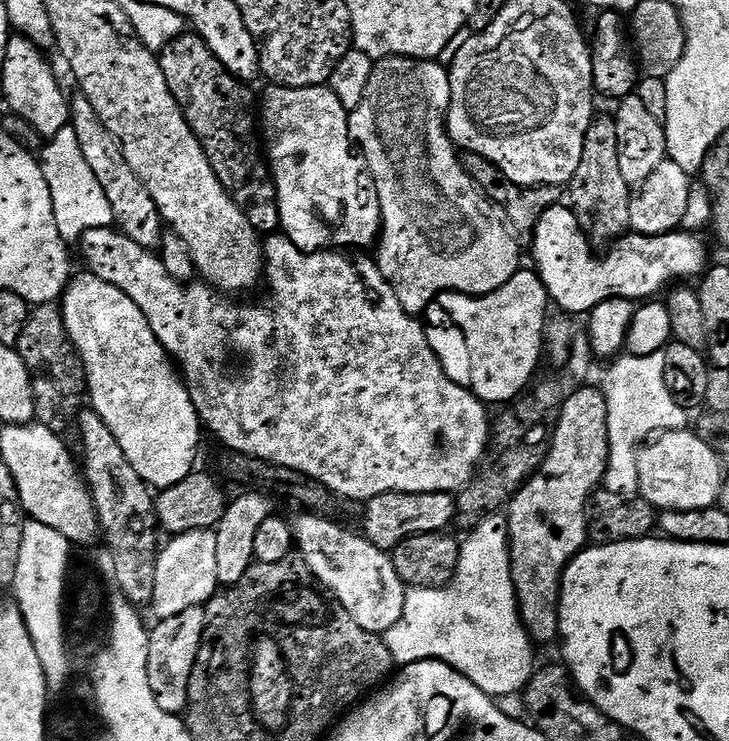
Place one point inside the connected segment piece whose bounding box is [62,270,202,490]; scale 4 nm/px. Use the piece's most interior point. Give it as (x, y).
(135, 387)

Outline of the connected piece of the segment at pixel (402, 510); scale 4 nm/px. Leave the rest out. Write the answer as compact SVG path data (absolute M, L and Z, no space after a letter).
M391 492L390 494L378 494L372 500L367 501L363 508L363 535L368 537L371 544L378 546L387 553L391 553L393 548L396 548L411 536L444 532L451 529L456 519L455 499L446 492L427 492L426 494Z

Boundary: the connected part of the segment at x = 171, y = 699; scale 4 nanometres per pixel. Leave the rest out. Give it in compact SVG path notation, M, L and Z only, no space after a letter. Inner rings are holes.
M191 608L182 610L182 614L174 614L174 618L159 621L150 632L150 658L148 659L148 677L150 690L154 690L154 698L158 706L167 712L183 713L188 706L188 683L190 674L196 665L196 655L204 638L204 609Z

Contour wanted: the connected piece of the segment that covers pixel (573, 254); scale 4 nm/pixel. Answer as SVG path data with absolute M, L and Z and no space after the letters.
M563 203L547 208L536 223L531 237L535 271L546 286L548 299L564 312L593 312L602 302L622 298L648 302L677 282L699 277L709 267L708 248L695 232L677 230L661 236L625 234L607 249L599 260L582 230L575 212Z

